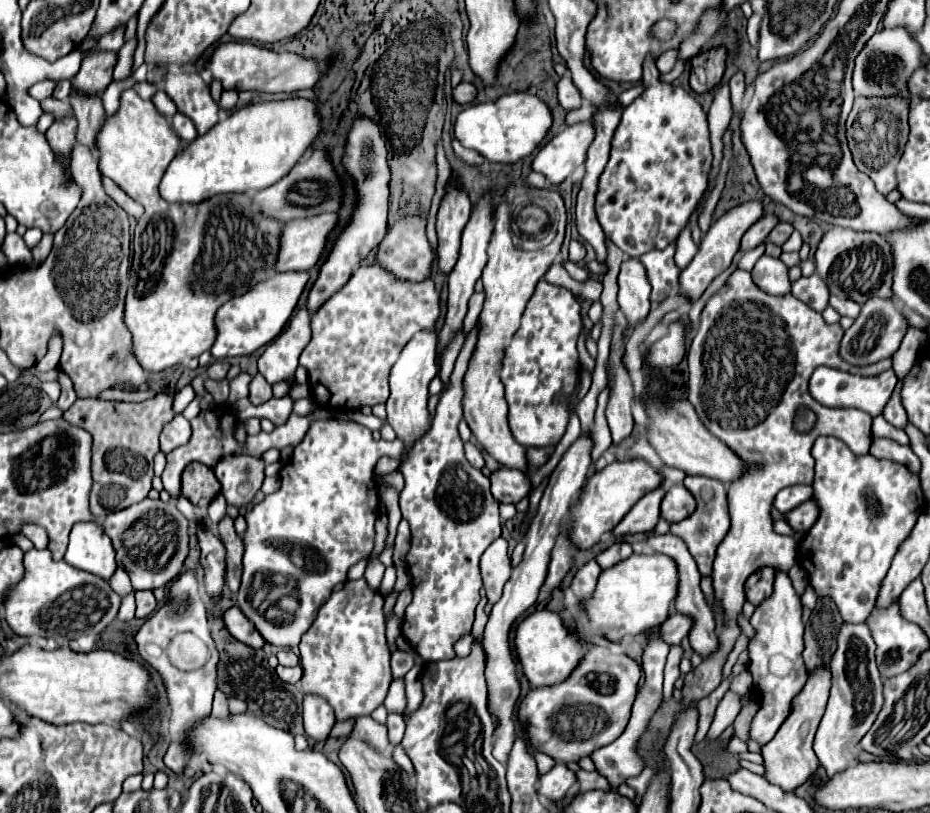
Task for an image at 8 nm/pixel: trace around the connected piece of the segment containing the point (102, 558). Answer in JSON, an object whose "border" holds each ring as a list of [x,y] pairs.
{"border":[[[97,521],[75,523],[69,533],[69,547],[65,561],[75,569],[95,573],[103,579],[109,579],[115,569],[115,549],[111,539],[105,535],[103,525]]]}

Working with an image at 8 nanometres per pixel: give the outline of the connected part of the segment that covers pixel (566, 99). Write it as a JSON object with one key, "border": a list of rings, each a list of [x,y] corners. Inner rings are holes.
{"border":[[[569,73],[559,79],[559,83],[557,83],[557,97],[559,97],[559,105],[565,111],[573,111],[573,109],[577,109],[581,105],[581,93],[573,85]]]}

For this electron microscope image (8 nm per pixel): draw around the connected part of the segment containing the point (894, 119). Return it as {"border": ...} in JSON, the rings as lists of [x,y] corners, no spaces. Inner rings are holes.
{"border":[[[855,99],[855,105],[847,119],[847,141],[853,153],[853,161],[859,171],[863,171],[875,183],[877,191],[887,195],[897,187],[895,167],[903,153],[903,145],[907,143],[907,103],[899,99]]]}

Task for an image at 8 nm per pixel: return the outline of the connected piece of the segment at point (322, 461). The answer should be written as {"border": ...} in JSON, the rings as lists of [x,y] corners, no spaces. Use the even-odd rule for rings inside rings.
{"border":[[[339,419],[313,423],[305,439],[295,447],[291,461],[281,469],[281,487],[275,493],[265,495],[263,501],[247,511],[247,529],[243,533],[243,581],[237,593],[237,605],[245,617],[253,621],[267,643],[281,649],[295,649],[301,635],[311,627],[311,621],[315,621],[319,607],[331,597],[333,587],[347,579],[349,567],[371,557],[375,549],[375,519],[379,515],[379,489],[373,477],[373,467],[383,455],[403,457],[403,451],[405,443],[401,439],[375,441],[371,431],[359,423],[343,423]],[[269,573],[293,577],[295,581],[299,607],[289,621],[267,619],[265,613],[259,611],[259,591],[265,591],[265,575]]]}

